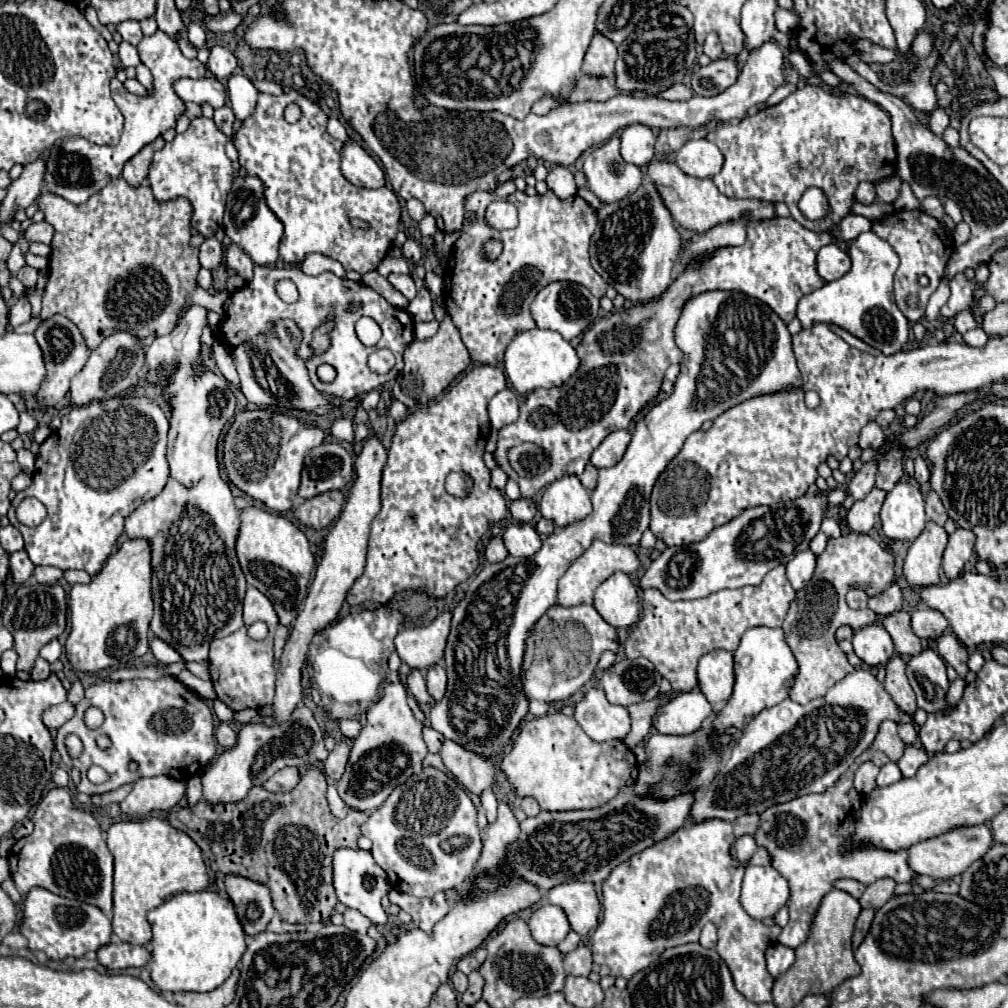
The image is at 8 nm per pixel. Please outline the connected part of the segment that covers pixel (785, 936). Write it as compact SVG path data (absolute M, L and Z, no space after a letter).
M866 749L850 765L850 769L824 793L796 797L788 803L768 807L760 815L760 825L754 833L756 843L770 853L772 867L790 883L790 899L788 899L790 921L777 939L786 947L798 947L808 939L812 917L816 915L816 909L820 901L824 899L824 895L834 889L834 883L838 879L848 877L864 885L870 885L882 877L890 877L896 883L906 883L914 877L912 869L906 863L906 857L908 857L906 851L892 853L888 849L880 849L880 847L864 845L864 843L852 843L850 847L840 849L840 843L852 837L856 829L856 821L860 819L862 795L856 793L852 785L852 777L854 777L856 767L864 761L874 761L877 766L881 767L890 762L890 759L880 751Z

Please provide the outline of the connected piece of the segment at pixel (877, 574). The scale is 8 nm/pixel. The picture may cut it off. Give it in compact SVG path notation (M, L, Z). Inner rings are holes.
M850 533L848 537L828 539L828 547L816 557L816 569L810 585L796 593L796 599L792 601L790 611L782 623L784 637L798 663L798 673L794 677L792 689L788 691L788 697L792 701L804 705L812 699L824 697L824 693L832 689L836 681L842 681L848 673L854 671L846 655L838 649L834 631L840 625L850 625L852 629L868 627L876 621L878 615L870 609L850 609L846 603L846 593L852 587L860 587L872 597L888 589L892 579L894 557L886 549L882 549L870 535Z

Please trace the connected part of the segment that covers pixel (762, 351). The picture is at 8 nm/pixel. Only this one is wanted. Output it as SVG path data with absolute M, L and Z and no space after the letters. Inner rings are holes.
M708 291L692 297L678 319L676 325L676 347L684 353L684 361L680 361L680 375L674 381L674 391L654 403L648 413L638 419L632 441L624 453L624 457L608 469L600 469L598 485L592 491L592 513L568 527L562 527L548 535L542 543L542 549L524 559L508 555L500 563L488 563L482 571L470 581L464 599L456 605L452 613L452 629L446 645L446 673L448 673L448 691L442 701L438 701L430 711L430 725L440 731L446 739L452 739L464 745L470 751L486 755L490 759L498 757L506 745L510 743L512 733L516 731L522 717L528 713L528 701L520 691L520 663L524 655L524 641L528 637L530 627L556 603L556 585L558 579L568 571L572 561L580 557L592 543L592 539L600 539L604 543L624 543L636 545L648 527L650 521L650 493L658 479L658 475L666 469L666 465L678 455L688 435L700 429L700 425L708 419L716 419L726 409L764 393L774 393L788 387L800 387L800 371L796 367L796 359L792 353L790 333L786 323L762 301L748 297L740 291ZM466 665L484 665L484 673L470 673L464 677Z

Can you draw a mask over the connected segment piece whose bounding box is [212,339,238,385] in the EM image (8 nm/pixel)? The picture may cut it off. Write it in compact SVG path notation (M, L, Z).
M216 339L216 343L212 345L214 349L214 361L216 361L216 367L220 369L220 373L224 375L224 379L232 385L238 385L238 373L236 373L236 367L234 367L234 361L230 357L230 349L228 345L224 345L224 341Z

